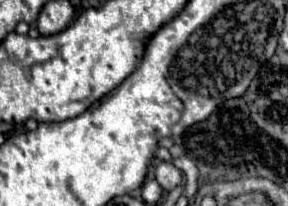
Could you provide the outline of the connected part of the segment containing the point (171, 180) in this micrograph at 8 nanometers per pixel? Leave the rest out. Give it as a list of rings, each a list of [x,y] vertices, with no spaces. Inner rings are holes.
[[[160,162],[156,166],[156,180],[164,190],[172,190],[182,184],[182,172],[172,162]]]

